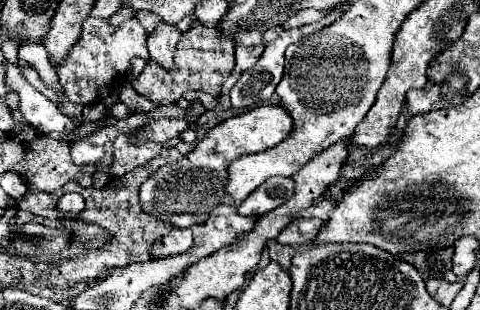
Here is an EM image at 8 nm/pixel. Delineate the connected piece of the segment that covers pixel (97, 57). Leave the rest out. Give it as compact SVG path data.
M88 16L86 22L82 24L84 24L82 38L76 42L74 50L70 50L66 62L62 62L62 66L58 66L56 72L70 101L86 106L94 102L94 86L98 86L98 82L114 84L118 74L120 78L126 74L132 58L136 56L148 58L146 50L148 34L144 32L144 28L136 18L122 22L118 28L112 28L108 20L96 20L92 16Z

